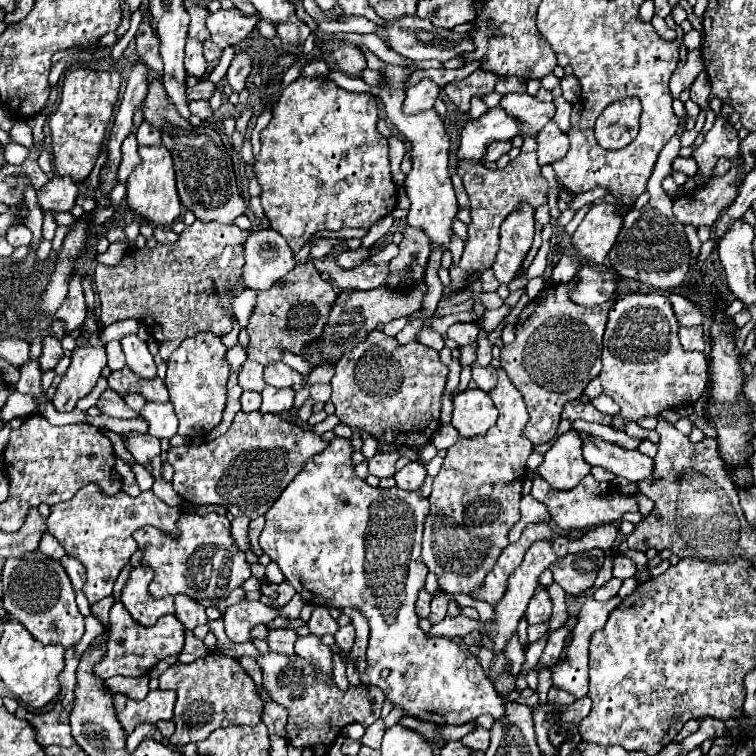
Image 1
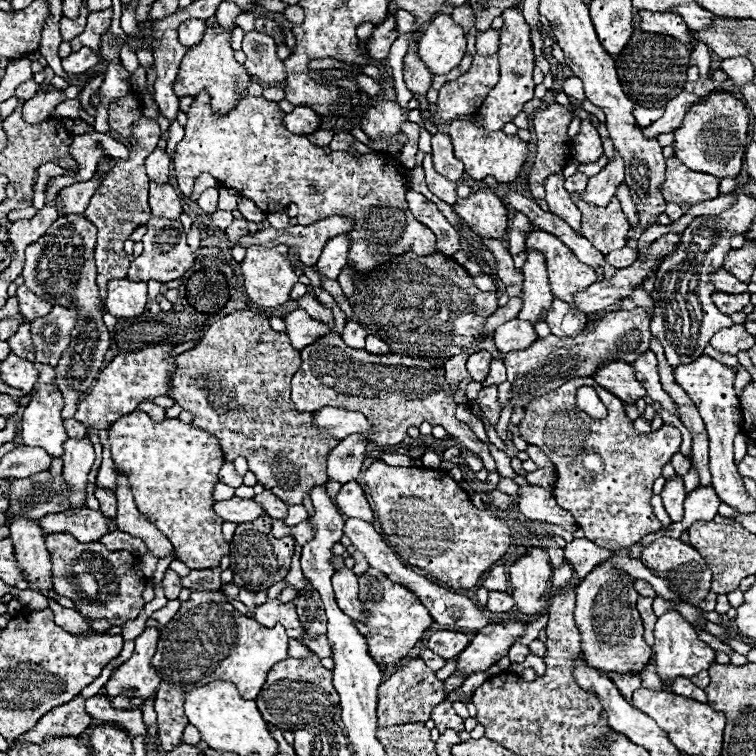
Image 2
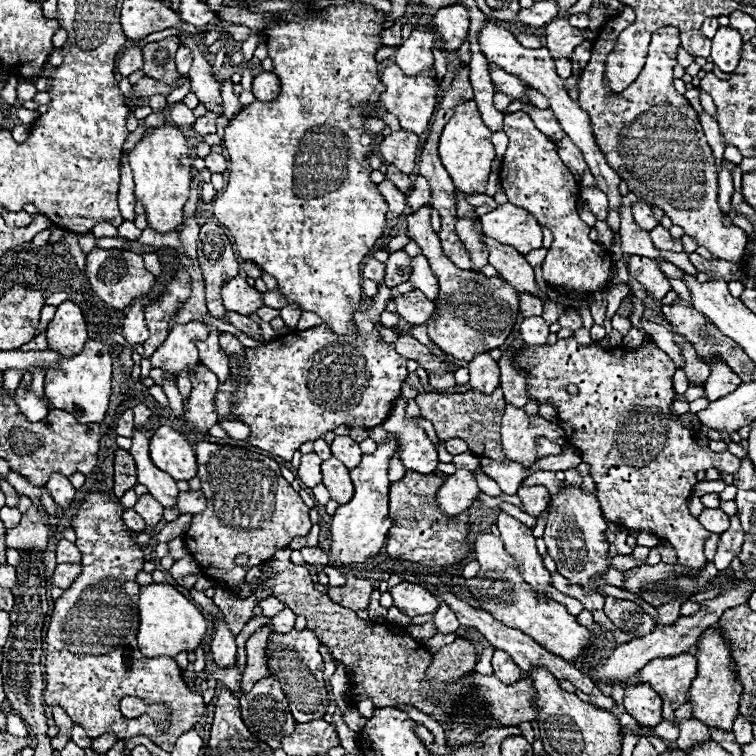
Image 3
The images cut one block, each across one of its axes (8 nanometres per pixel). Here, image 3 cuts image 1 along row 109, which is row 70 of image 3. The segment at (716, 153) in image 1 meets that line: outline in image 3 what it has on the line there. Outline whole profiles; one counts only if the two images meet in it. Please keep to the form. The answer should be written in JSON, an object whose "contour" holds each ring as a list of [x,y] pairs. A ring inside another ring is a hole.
{"contour":[[[720,26],[716,36],[712,38],[712,60],[722,72],[732,72],[740,62],[742,50],[742,36],[738,30]]]}

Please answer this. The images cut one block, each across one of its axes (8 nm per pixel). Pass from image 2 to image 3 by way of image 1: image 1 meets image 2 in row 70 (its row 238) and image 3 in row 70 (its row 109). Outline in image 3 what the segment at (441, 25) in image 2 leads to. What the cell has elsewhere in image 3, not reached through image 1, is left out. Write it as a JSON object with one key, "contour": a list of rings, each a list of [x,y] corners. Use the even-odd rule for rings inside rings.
{"contour":[[[396,64],[388,66],[382,74],[382,82],[386,86],[386,90],[380,94],[380,104],[392,112],[394,116],[398,116],[400,126],[404,130],[422,134],[434,114],[436,108],[436,92],[438,92],[438,84],[436,84],[436,74],[428,72],[428,74],[416,74],[416,76],[406,76]]]}

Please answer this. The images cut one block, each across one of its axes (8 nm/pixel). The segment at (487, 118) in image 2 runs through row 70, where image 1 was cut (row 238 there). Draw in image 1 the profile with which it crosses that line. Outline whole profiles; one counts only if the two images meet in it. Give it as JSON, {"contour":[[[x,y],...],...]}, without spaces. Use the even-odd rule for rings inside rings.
{"contour":[[[520,204],[500,226],[500,250],[494,260],[494,274],[502,284],[512,282],[532,246],[534,210],[530,204]]]}

